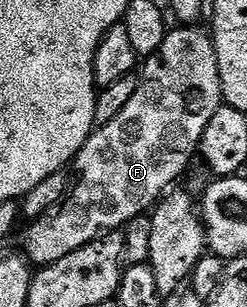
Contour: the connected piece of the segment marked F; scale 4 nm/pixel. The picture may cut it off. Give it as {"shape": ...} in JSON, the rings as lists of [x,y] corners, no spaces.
{"shape":[[[181,24],[176,28],[178,30],[170,29],[157,51],[150,58],[144,59],[139,70],[135,96],[131,96],[129,103],[123,107],[123,112],[119,112],[119,116],[115,116],[111,124],[97,126],[73,159],[71,189],[65,199],[55,204],[55,208],[48,210],[41,218],[28,223],[29,227],[21,238],[21,246],[25,249],[24,257],[34,267],[55,264],[63,260],[63,256],[71,256],[71,252],[83,248],[88,242],[98,241],[104,235],[101,234],[104,230],[120,231],[128,227],[133,219],[149,212],[145,210],[151,209],[153,205],[154,209],[170,189],[168,186],[184,176],[189,161],[200,151],[203,128],[207,128],[211,116],[215,116],[215,112],[223,104],[219,60],[213,35],[208,29],[200,30],[202,27],[197,24]]]}

